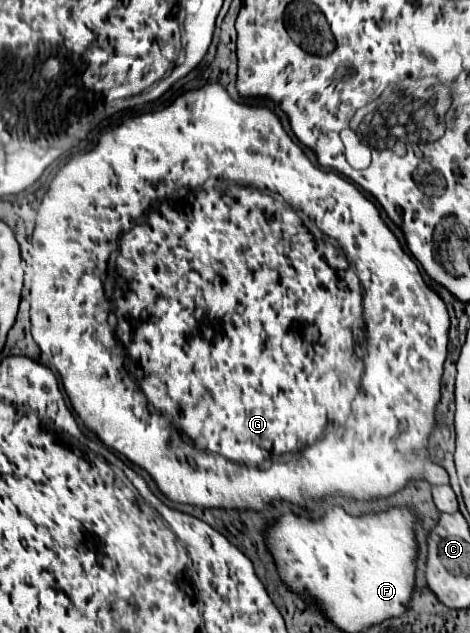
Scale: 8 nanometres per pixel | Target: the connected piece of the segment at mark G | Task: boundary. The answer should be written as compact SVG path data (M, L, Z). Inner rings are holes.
M207 84L207 86L203 86L203 88L199 88L199 90L191 90L191 92L185 92L185 94L181 94L181 96L179 96L179 98L177 98L177 100L175 100L175 102L173 102L173 104L171 104L171 106L167 106L167 108L165 108L165 110L159 110L159 111L150 111L150 112L145 112L145 113L143 113L143 114L141 114L141 116L137 116L137 115L135 115L135 116L128 116L128 117L126 117L126 118L125 118L125 119L124 119L124 120L123 120L123 121L122 121L122 123L121 123L121 126L117 126L117 128L113 128L113 130L109 130L109 132L105 132L105 134L103 134L103 136L101 136L101 140L99 140L99 144L97 144L97 146L95 146L95 148L93 148L93 150L91 150L91 152L87 152L87 154L83 154L83 156L75 156L75 158L71 158L71 160L69 160L69 162L67 162L67 164L65 164L65 166L63 166L63 168L61 168L61 170L59 170L59 172L57 172L57 176L55 176L55 178L53 178L53 182L51 182L51 186L49 186L49 190L47 190L47 194L45 194L45 198L43 198L43 202L41 202L41 206L39 206L39 212L37 212L37 224L35 224L35 232L33 232L33 242L31 242L31 244L33 244L33 250L31 250L31 294L29 294L29 300L31 300L31 332L33 332L33 340L35 340L35 342L37 342L37 344L39 344L39 348L41 348L41 352L43 352L43 354L45 354L45 356L47 356L47 358L49 358L49 362L50 362L50 363L51 363L51 364L50 364L50 368L51 368L51 369L52 369L52 370L53 370L53 369L54 369L54 370L55 370L55 372L58 372L58 373L59 373L59 377L60 377L60 379L61 379L61 382L63 382L63 388L65 388L65 392L67 392L67 396L69 396L69 400L71 400L71 406L73 406L73 410L75 410L75 412L77 412L77 414L79 414L79 418L81 418L81 420L83 420L83 422L85 422L85 426L87 426L87 428L91 428L91 430L93 430L93 432L95 432L95 434L97 434L97 436L99 436L99 438L101 438L101 442L103 442L103 444L107 444L107 446L109 446L109 448L113 448L113 450L117 450L117 452L121 452L121 454L123 454L123 456L125 456L125 458L127 458L127 460L131 460L131 462L133 462L133 464L137 464L137 466L141 466L141 468L145 468L145 470L147 470L147 472L149 472L149 474L151 474L151 476L153 476L153 478L155 478L155 482L157 482L157 486L159 486L159 490L161 490L161 492L163 492L163 494L165 494L165 496L167 496L167 498L169 498L169 500L175 500L175 502L187 502L187 504L193 504L193 506L207 506L207 508L251 508L251 510L263 510L263 508L265 508L265 506L267 506L267 504L269 504L269 502L271 502L271 500L275 500L275 502L281 502L281 500L283 500L283 502L293 502L293 504L299 504L299 506L307 506L307 504L309 504L309 502L311 502L311 500L317 500L317 498L333 498L333 496L339 496L339 494L341 494L341 496L351 496L351 498L359 498L359 500L365 500L365 498L375 498L375 496L389 496L389 494L393 494L393 492L397 492L397 490L401 490L401 488L403 488L403 486L405 486L405 484L407 484L407 480L411 480L411 478L427 478L427 480L429 480L429 482L431 482L431 484L449 484L449 474L447 474L447 472L445 472L445 468L443 468L443 466L437 466L437 464L427 464L427 462L425 462L425 458L423 458L423 456L419 456L419 446L421 446L421 444L425 444L425 440L427 440L427 436L429 436L429 434L431 434L431 430L433 430L433 410L435 410L435 404L437 404L437 398L439 398L439 382L441 382L441 374L443 374L443 362L445 362L445 356L447 356L447 332L449 332L449 316L447 316L447 308L445 308L445 304L443 304L443 300L441 300L441 298L439 298L439 296L437 296L437 294L435 294L435 292L433 292L433 290L431 290L431 288L427 288L427 284L425 284L425 282L423 282L423 278L421 278L421 274L419 274L419 268L417 268L417 264L415 264L415 262L413 262L413 260L411 260L411 256L409 256L409 254L407 254L407 252L405 252L405 250L403 250L403 248L401 248L401 244L399 244L399 240L397 240L397 238L395 238L395 234L393 234L393 232L391 232L391 230L389 230L389 228L387 228L387 226L385 226L385 222L383 222L383 220L381 220L381 216L379 216L379 212L377 212L377 208L375 208L375 204L373 204L373 202L371 202L371 200L367 200L367 198L365 198L365 196L363 196L363 194L361 194L361 190L359 190L359 188L357 188L357 186L355 186L355 184L353 184L353 182L349 182L349 178L345 178L345 176L341 176L341 174L337 174L337 172L329 172L329 170L321 170L321 168L317 168L317 166L313 166L313 164L311 164L311 160L309 160L309 158L307 158L307 156L305 156L305 154L303 154L303 150L301 150L301 148L299 148L299 146L297 146L297 144L295 144L295 142L293 142L293 140L291 140L291 138L289 138L289 134L287 134L287 132L285 132L285 130L283 130L283 126L281 126L281 120L279 120L279 118L277 118L277 116L275 116L275 114L273 114L273 112L271 112L271 110L269 110L269 108L265 108L265 106L243 106L243 104L237 104L237 102L233 102L233 100L231 100L231 98L229 98L229 94L227 94L227 90L225 90L225 88L223 88L223 86L221 86L221 84ZM209 178L217 178L217 180L231 180L231 182L229 182L229 184L231 184L231 186L229 186L229 188L213 188L213 186L203 186L203 184L205 184L205 182L207 182L207 180L209 180ZM243 186L245 186L245 188L275 188L275 194L277 194L277 196L281 196L281 198L283 198L283 200L285 200L285 202L287 202L287 204L289 204L289 206L285 206L285 202L277 202L277 198L275 198L275 196L271 196L271 194L261 194L261 190L245 190L245 188L243 188ZM119 236L121 236L121 240L123 240L123 236L135 236L135 258L133 258L133 256L129 256L129 260L123 260L123 266L119 266L119 276L121 276L121 278L123 278L123 280L125 280L125 282L127 282L127 292L125 292L125 294L123 294L123 292L121 292L121 290L117 290L117 292L115 292L115 298L113 298L113 302L111 302L111 306L113 306L113 310L115 310L115 312L117 312L117 316L121 316L121 326L119 326L119 328L121 328L121 340L119 340L119 336L117 336L117 334L115 334L115 330L113 330L113 328L111 328L111 324L107 324L107 312L109 312L109 306L107 306L107 296L105 296L105 294L103 294L103 290L105 290L105 288L103 288L103 284L105 284L105 278L107 278L107 258L109 258L109 256L111 256L111 252L115 252L115 250L117 250L117 240L119 240ZM333 242L335 242L335 244L337 244L337 246L339 246L339 248L341 248L341 250L343 250L343 254L345 254L345 256L347 256L347 258L345 258L345 256L343 256L343 254L339 254L339 252L337 252L337 246L333 246ZM361 314L363 314L363 318L365 318L365 326L367 326L367 354L365 354L365 372L363 372L363 364L361 364L361 350L363 350L363 346L359 346L359 348L357 348L357 338L361 338L361 336L363 336L363 318L361 318ZM125 352L127 352L127 354L129 354L129 358L131 358L131 362L133 362L133 366L135 366L135 368L133 368L133 376L135 376L135 380L137 380L137 382L135 382L135 380L133 380L133 378L131 378L131 376L129 376L129 372L127 372L127 370L125 370L125 366L123 366L123 364L125 364L125 358L127 358L127 354L125 354ZM167 418L169 418L169 420L171 420L171 422L173 422L173 424L177 424L177 426L181 426L181 430L183 430L183 432L185 432L185 434L187 434L187 436L189 436L189 438L191 438L191 440L193 440L193 442L197 442L197 446L201 446L201 448L203 448L203 450L205 450L205 452L203 452L203 450L199 450L199 448L197 448L197 446L193 446L193 444L191 444L191 442L189 442L189 438L187 438L187 436L185 436L185 434L183 434L183 432L179 432L179 430L177 430L177 428L175 428L175 426L171 426L171 424L169 424L169 422L167 422ZM329 422L335 422L335 424L343 424L343 426L339 426L339 432L337 432L337 434L325 434L325 436L323 436L323 432L325 432L325 430L327 430L327 424L329 424Z

